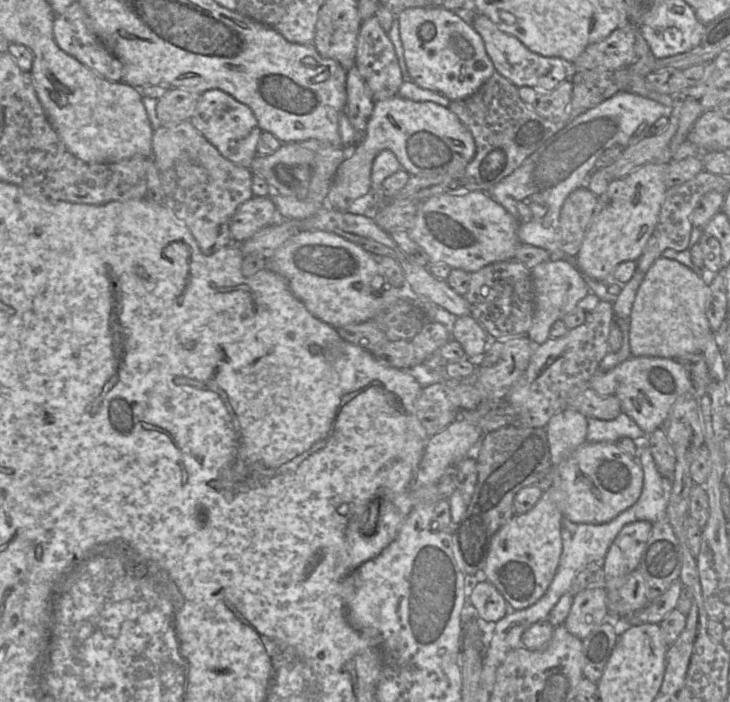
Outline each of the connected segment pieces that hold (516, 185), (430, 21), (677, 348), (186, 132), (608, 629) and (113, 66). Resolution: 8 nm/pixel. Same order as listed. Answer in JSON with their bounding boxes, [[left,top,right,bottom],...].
[[486,91,669,267],[395,6,496,101],[629,258,712,358],[152,122,252,255],[582,623,618,682],[53,1,123,82]]

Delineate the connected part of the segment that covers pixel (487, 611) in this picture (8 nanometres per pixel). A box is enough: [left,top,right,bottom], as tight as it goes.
[467,580,507,622]

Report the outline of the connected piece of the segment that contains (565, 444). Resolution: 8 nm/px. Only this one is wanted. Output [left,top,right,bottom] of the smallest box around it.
[546,409,588,466]

